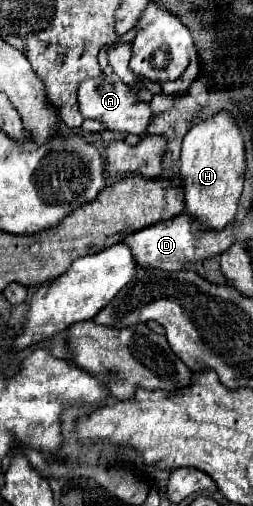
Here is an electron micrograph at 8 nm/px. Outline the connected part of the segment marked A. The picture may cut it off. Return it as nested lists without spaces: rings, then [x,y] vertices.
[[[101,74],[97,78],[87,78],[77,88],[79,110],[83,118],[99,120],[109,132],[115,134],[143,134],[151,122],[151,108],[145,102],[137,102],[137,94],[129,90],[115,74]]]

